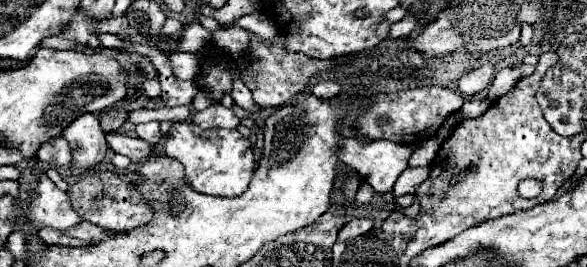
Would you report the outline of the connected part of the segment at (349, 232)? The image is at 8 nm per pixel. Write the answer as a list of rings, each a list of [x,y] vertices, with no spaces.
[[[354,218],[350,220],[338,235],[338,240],[342,242],[349,242],[356,236],[362,236],[364,232],[370,232],[372,230],[372,220],[368,218]]]

